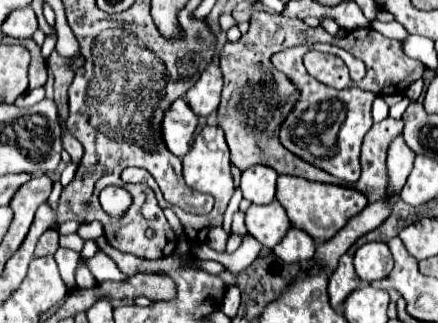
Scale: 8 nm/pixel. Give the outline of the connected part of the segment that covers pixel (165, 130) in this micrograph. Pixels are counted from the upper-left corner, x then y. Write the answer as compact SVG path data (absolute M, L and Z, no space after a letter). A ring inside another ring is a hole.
M178 98L170 104L170 108L164 112L162 118L162 140L166 142L166 148L182 158L192 144L192 134L196 130L198 118L196 114L190 110L190 106L186 104L186 100Z

